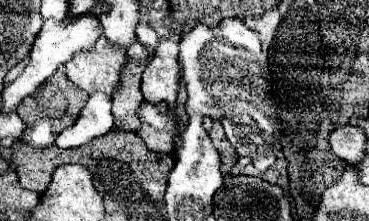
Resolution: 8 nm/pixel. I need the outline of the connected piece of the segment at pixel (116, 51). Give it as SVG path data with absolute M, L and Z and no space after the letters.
M105 36L97 40L93 50L77 54L65 64L69 80L87 94L105 92L111 100L121 84L121 66L127 62L125 48L113 48Z

